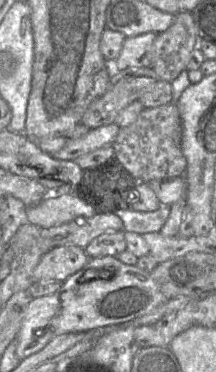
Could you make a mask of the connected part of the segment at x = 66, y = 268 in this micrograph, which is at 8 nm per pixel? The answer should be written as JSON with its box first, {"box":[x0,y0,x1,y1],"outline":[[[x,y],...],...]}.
{"box":[33,245,88,282],"outline":[[[76,245],[57,246],[46,252],[40,259],[33,273],[33,281],[59,280],[64,282],[71,275],[81,270],[88,256],[85,248]]]}

